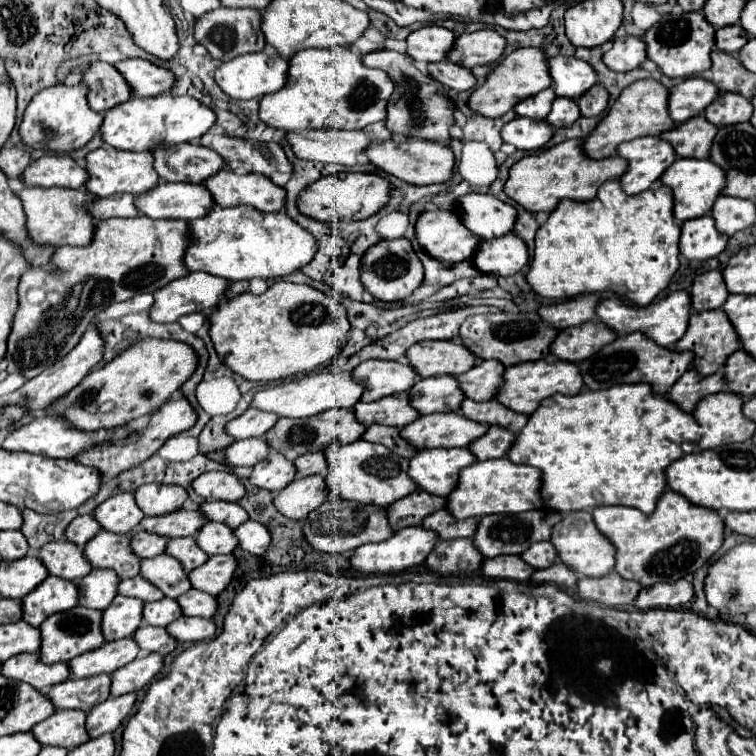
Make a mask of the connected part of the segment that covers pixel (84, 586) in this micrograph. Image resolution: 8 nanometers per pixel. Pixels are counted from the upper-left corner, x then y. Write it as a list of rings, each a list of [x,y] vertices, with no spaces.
[[[92,569],[78,581],[80,605],[104,611],[118,595],[118,583],[120,581],[116,573],[110,573],[108,569]]]

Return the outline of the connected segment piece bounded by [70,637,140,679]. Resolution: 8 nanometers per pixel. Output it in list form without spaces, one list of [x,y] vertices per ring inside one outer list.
[[[132,637],[108,641],[94,651],[74,657],[70,661],[70,671],[72,671],[72,677],[78,677],[78,679],[94,677],[100,673],[114,673],[116,669],[134,661],[138,657],[138,653],[140,653],[140,649]]]

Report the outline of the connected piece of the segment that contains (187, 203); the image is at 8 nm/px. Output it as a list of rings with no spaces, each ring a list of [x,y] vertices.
[[[160,181],[150,193],[138,195],[138,211],[152,219],[196,219],[204,217],[214,205],[204,185]]]

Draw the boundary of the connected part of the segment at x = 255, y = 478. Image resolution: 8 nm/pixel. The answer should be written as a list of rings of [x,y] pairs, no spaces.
[[[270,453],[268,459],[254,465],[250,483],[270,491],[282,491],[286,485],[290,485],[290,481],[294,481],[294,477],[296,477],[294,463],[286,461],[282,453]]]

